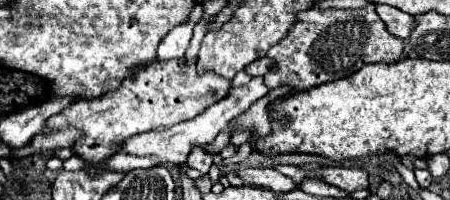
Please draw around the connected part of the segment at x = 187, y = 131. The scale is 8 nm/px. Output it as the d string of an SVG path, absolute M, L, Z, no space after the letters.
M254 77L248 85L244 87L236 87L236 89L230 89L228 97L220 99L218 103L214 103L212 107L208 107L206 111L202 111L200 115L196 115L194 119L188 119L184 123L178 123L174 127L168 127L168 129L156 129L156 131L146 131L142 135L134 135L130 139L126 139L124 143L120 143L118 151L112 153L108 159L100 161L100 163L88 163L86 165L86 171L92 179L108 173L108 171L118 171L118 173L128 173L132 169L146 169L146 167L152 167L152 165L160 165L160 163L182 163L186 161L190 149L194 145L206 145L206 143L212 143L214 137L226 127L228 121L232 121L236 115L244 113L256 99L264 97L268 93L268 89L264 87L262 83L262 77Z

